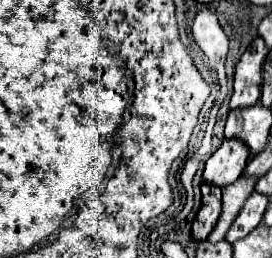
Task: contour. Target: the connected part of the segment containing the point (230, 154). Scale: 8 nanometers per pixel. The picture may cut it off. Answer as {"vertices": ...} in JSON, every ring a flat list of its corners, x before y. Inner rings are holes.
{"vertices":[[225,139,223,145,207,159,203,179,215,187,229,187,235,183,249,159,249,149,237,139]]}

